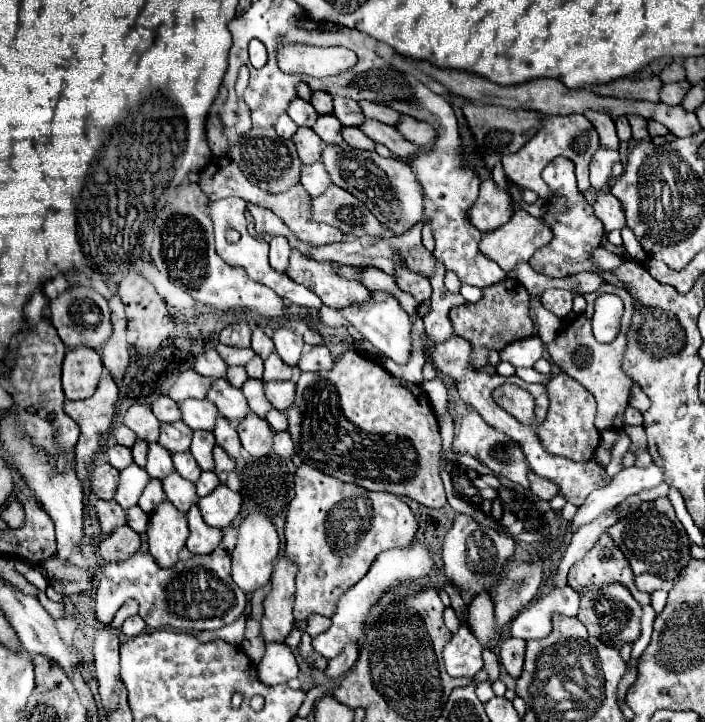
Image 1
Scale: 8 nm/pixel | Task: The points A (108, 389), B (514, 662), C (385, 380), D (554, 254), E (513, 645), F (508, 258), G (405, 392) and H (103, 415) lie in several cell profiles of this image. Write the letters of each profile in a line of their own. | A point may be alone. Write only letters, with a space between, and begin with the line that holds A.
A H
B E
C G
D
F

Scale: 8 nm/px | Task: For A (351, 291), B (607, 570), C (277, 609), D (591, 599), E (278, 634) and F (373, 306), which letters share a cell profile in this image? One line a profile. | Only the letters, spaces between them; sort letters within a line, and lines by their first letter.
A
B
C E
D
F

